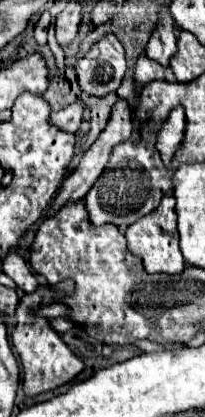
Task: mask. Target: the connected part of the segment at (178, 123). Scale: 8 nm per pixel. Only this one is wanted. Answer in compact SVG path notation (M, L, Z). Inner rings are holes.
M175 107L169 117L161 123L161 129L157 131L157 151L161 153L161 159L165 165L169 165L177 153L177 149L183 143L183 135L185 135L185 127L187 127L187 119L185 119L185 111L183 107Z

